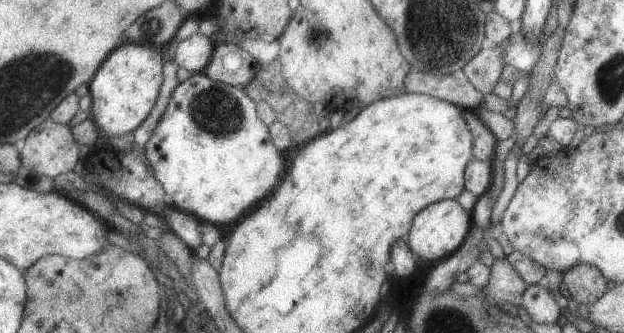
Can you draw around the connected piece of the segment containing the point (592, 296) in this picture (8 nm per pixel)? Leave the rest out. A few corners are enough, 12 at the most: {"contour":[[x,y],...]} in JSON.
{"contour":[[575,265],[562,282],[577,305],[593,304],[607,292],[595,266]]}

